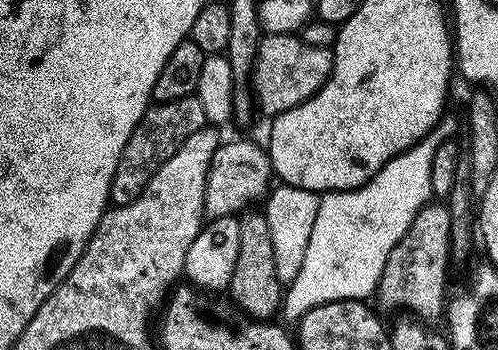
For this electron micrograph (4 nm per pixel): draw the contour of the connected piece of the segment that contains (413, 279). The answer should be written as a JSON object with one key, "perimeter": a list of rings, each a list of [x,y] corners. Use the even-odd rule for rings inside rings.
{"perimeter":[[[428,203],[417,213],[413,223],[409,223],[409,231],[401,235],[397,247],[389,251],[389,259],[385,259],[385,271],[381,271],[377,298],[387,309],[406,311],[420,321],[435,323],[445,313],[447,264],[452,264],[452,261],[449,211],[446,204]]]}

